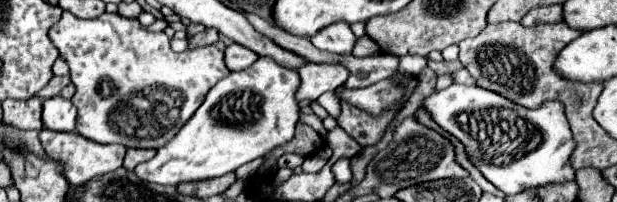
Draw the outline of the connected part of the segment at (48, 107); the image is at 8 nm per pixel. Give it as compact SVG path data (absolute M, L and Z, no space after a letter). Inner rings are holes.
M63 96L43 100L43 126L55 132L75 132L77 108Z

